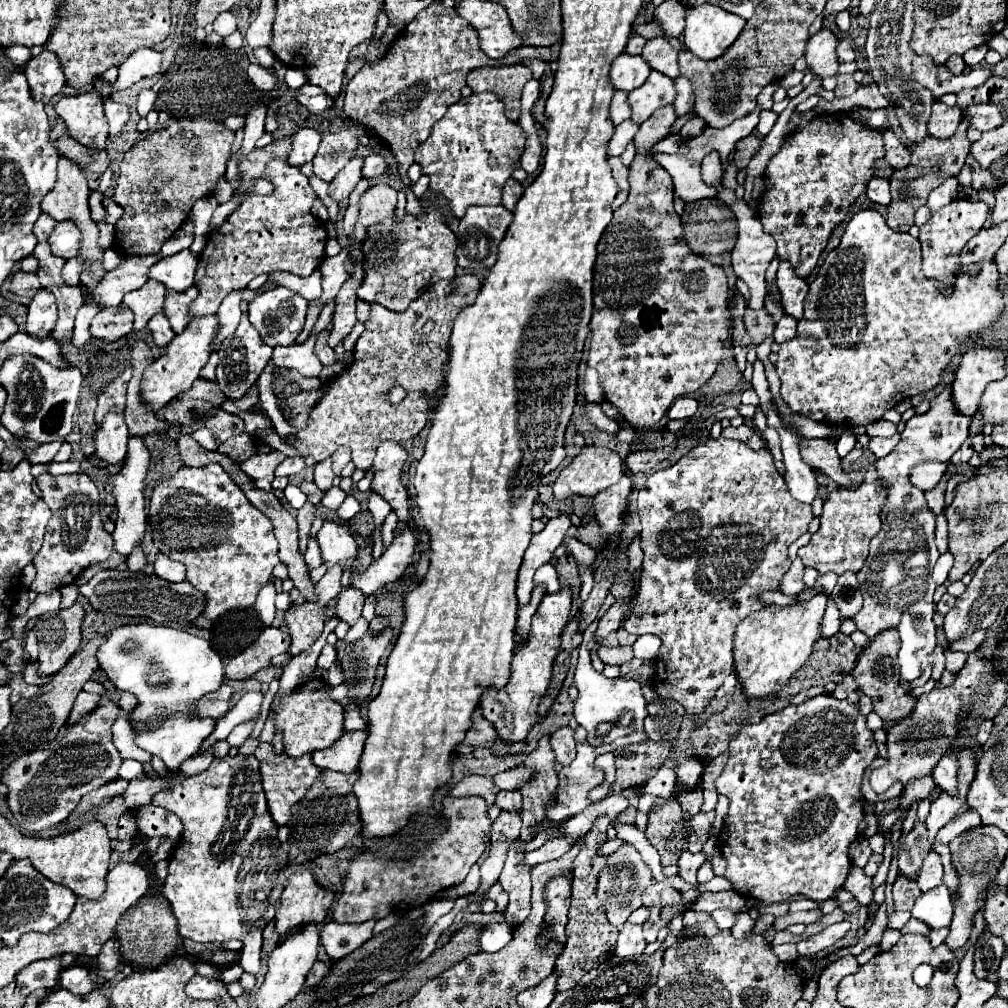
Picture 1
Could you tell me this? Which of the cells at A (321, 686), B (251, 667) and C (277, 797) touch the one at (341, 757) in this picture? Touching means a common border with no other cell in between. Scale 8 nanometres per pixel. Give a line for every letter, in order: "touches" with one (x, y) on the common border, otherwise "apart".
A: touches (329, 747)
B: apart
C: touches (314, 763)

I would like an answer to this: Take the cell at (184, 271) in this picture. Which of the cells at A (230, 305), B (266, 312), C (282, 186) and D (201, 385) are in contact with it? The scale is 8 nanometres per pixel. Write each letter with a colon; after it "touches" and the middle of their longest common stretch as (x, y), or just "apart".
A: apart
B: apart
C: touches (195, 270)
D: apart

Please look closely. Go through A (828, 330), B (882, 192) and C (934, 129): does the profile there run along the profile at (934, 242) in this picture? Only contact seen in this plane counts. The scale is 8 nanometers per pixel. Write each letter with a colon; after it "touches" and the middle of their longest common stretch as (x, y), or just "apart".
A: touches (922, 261)
B: apart
C: apart

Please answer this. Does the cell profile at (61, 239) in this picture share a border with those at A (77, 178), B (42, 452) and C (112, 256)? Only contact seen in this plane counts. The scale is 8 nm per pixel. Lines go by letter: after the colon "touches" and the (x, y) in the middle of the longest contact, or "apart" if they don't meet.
A: touches (79, 231)
B: apart
C: apart

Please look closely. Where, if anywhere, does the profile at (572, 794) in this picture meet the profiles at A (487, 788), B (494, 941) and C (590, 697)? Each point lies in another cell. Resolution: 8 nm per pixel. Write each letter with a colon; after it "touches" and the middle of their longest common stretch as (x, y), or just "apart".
A: apart
B: apart
C: touches (591, 744)

